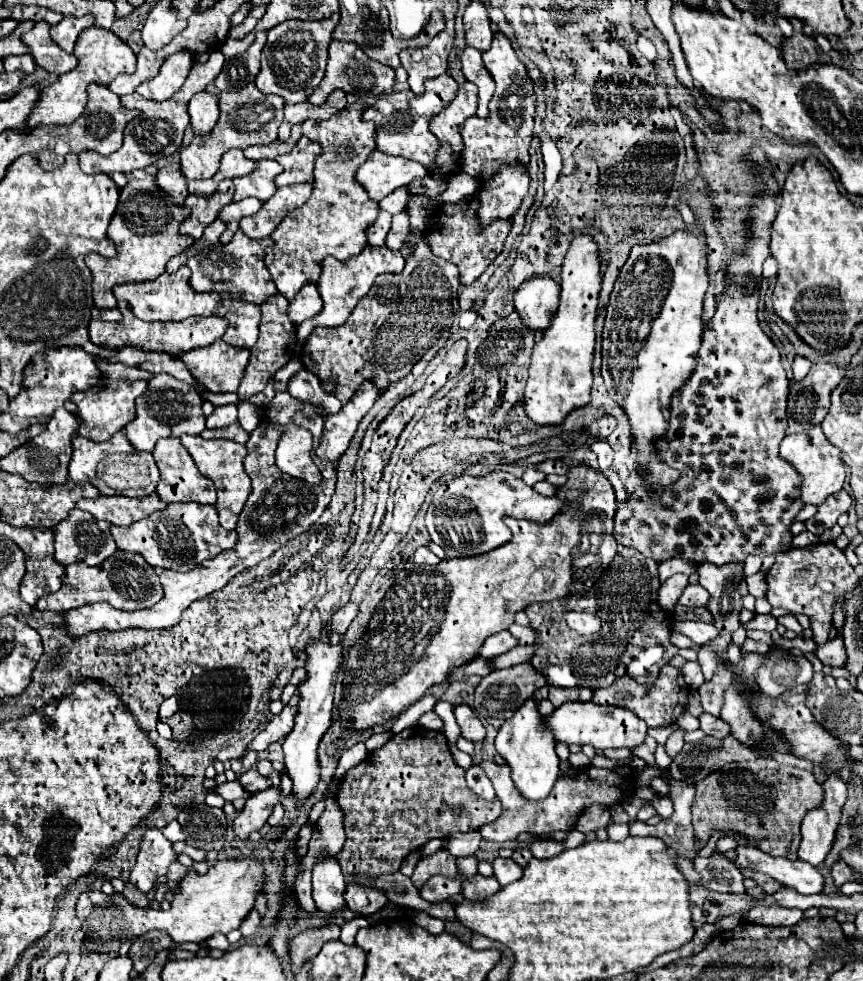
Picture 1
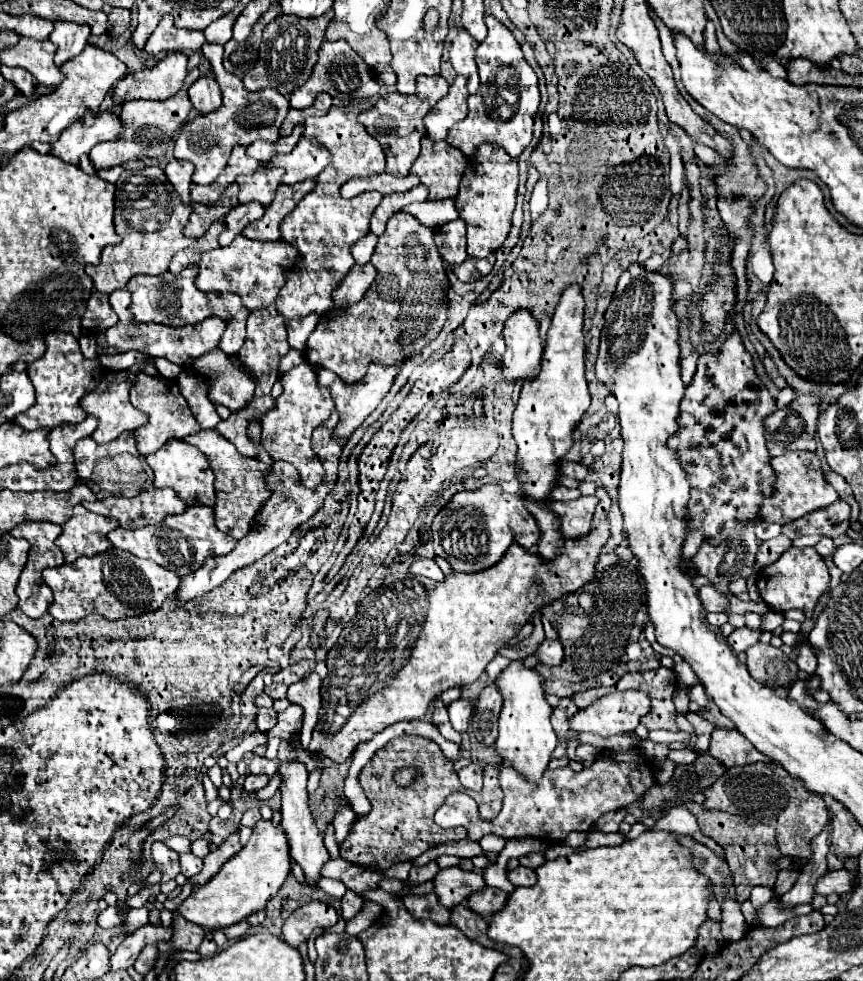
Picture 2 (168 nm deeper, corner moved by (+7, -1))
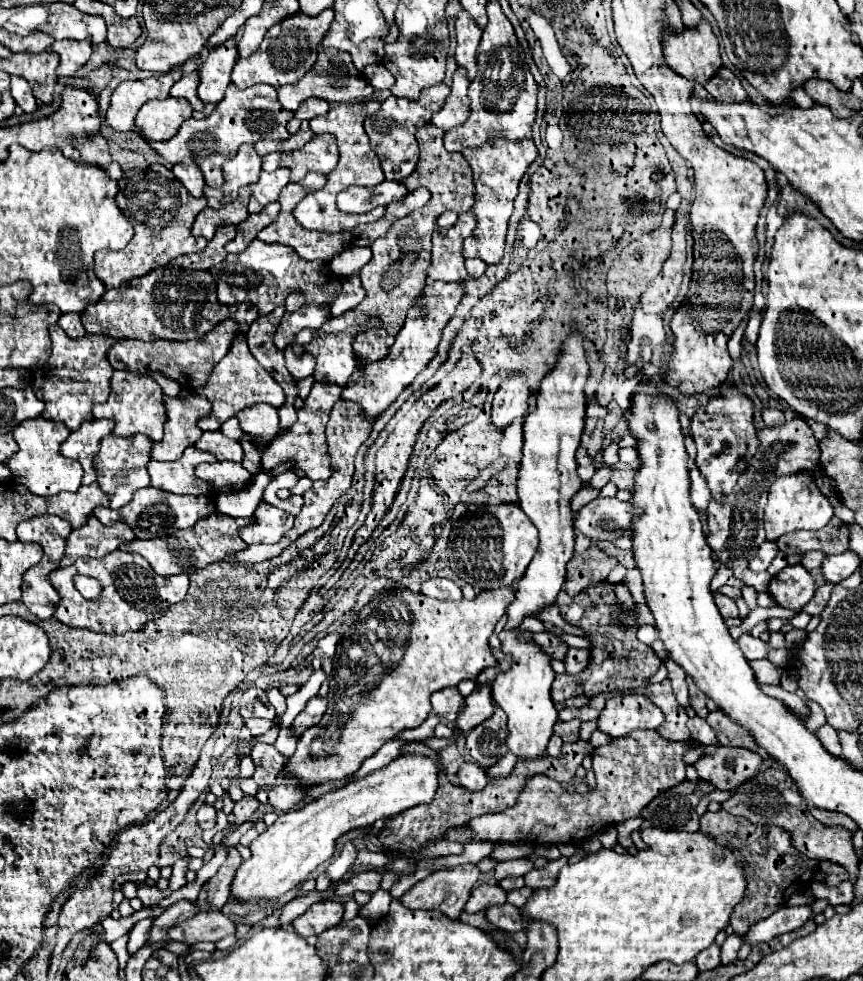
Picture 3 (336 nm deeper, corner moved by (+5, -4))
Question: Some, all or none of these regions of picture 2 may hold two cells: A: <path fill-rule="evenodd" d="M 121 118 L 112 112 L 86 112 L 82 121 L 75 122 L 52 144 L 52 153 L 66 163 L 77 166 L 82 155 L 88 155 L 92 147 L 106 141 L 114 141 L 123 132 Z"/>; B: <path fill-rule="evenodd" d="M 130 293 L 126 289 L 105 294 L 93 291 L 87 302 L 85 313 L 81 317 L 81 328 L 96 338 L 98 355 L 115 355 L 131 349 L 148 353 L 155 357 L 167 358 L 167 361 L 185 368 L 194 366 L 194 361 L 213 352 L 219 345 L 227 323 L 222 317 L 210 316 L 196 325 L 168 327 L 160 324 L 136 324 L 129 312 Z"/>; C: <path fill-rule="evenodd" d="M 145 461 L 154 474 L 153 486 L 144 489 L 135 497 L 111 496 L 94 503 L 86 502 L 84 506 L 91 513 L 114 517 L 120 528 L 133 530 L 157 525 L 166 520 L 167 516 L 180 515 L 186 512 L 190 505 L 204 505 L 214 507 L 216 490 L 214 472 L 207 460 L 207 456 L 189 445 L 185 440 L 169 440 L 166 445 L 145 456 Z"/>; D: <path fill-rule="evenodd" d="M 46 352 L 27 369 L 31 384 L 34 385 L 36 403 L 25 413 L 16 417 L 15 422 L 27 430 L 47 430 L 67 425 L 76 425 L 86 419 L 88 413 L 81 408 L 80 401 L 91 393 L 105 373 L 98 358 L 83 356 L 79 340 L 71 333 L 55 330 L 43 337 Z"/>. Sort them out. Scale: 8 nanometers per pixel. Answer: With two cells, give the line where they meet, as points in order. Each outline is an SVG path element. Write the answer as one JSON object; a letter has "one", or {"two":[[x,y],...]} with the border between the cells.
{"A":"one","B":{"two":[[109,295],[107,297],[110,306],[118,317],[118,321],[95,337]]},"C":{"two":[[153,486],[170,488],[187,506]]},"D":"one"}

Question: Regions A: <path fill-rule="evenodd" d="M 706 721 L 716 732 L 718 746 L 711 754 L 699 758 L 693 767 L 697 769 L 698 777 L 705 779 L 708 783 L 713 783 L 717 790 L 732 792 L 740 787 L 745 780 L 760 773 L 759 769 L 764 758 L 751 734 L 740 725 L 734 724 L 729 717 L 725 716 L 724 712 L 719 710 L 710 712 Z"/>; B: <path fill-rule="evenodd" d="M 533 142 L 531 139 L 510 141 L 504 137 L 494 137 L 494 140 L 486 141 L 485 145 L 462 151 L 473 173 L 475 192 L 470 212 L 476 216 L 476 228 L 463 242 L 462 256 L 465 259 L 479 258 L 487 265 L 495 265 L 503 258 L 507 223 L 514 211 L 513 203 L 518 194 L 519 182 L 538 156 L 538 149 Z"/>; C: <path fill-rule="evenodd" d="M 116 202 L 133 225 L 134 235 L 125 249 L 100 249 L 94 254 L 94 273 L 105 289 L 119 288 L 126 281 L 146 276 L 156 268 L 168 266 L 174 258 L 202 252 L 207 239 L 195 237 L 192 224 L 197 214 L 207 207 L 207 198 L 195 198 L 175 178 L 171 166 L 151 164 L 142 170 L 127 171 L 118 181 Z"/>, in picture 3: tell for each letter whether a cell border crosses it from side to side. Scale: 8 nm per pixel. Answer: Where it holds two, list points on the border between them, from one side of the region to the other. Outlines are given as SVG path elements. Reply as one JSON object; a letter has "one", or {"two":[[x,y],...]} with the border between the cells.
{"A":{"two":[[718,745],[741,746],[758,751]]},"B":"one","C":"one"}

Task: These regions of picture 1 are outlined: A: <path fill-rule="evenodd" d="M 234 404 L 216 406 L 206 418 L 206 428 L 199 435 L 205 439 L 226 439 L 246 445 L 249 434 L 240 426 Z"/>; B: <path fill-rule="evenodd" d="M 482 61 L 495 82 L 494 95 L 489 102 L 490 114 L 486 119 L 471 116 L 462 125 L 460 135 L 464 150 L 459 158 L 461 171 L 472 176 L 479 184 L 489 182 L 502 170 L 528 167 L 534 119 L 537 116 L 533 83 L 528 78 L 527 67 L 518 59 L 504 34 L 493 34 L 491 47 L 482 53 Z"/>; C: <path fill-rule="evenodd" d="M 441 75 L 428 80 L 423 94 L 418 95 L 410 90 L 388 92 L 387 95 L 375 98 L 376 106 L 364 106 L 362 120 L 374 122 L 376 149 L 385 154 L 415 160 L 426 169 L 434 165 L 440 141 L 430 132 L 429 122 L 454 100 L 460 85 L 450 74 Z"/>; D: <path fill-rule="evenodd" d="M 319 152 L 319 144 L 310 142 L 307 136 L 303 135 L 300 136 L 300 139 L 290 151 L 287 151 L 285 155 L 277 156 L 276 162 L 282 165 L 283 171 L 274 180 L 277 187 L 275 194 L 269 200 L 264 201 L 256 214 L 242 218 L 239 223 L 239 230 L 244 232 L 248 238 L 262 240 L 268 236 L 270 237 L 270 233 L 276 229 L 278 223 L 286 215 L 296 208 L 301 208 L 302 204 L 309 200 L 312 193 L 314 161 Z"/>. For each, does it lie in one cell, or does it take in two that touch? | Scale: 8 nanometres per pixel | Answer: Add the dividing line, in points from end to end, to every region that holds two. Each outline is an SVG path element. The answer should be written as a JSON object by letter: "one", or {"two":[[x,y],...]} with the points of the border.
{"A":{"two":[[236,423],[233,422],[215,428],[206,427]]},"B":"one","C":"one","D":{"two":[[311,183],[301,182],[277,188]]}}

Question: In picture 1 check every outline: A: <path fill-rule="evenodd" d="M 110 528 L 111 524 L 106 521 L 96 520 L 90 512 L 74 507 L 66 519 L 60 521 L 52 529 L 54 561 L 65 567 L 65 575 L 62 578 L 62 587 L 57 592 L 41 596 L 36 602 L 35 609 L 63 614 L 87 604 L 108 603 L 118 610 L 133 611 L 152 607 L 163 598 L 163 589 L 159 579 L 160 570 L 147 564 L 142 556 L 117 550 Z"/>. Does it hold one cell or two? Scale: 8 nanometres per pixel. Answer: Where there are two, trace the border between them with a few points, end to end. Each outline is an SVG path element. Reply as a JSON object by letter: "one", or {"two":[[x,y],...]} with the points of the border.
{"A":{"two":[[117,550],[98,565],[92,566],[82,561],[76,561],[64,566]]}}

